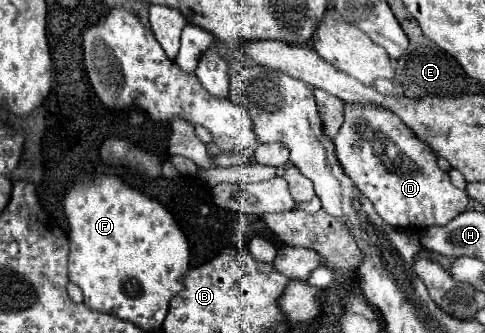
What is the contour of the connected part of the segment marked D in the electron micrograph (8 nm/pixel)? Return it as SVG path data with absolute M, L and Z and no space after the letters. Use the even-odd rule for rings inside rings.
M344 104L344 124L334 138L334 148L344 174L390 226L442 226L468 206L466 192L452 186L448 174L438 168L434 152L386 108L376 104Z

